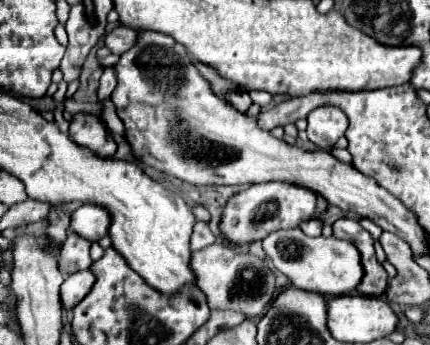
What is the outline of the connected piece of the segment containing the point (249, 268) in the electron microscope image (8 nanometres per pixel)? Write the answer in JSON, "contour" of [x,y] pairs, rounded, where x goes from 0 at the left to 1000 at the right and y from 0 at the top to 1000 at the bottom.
{"contour":[[[502,701],[470,725],[447,725],[442,783],[456,800],[460,835],[484,858],[488,893],[535,893],[563,904],[572,922],[609,916],[628,870],[647,852],[637,829],[637,794],[619,777],[614,754],[600,754],[586,736],[549,736],[544,719]]]}

